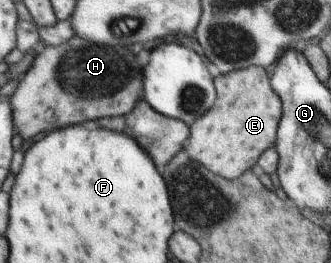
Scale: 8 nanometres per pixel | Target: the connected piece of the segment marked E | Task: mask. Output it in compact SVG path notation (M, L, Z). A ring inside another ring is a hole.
M261 66L242 67L237 71L220 74L214 79L214 85L217 89L217 101L203 117L190 125L190 136L184 151L189 157L203 163L215 175L232 180L251 169L257 163L257 157L275 143L278 123L282 116L282 101L277 92L271 89L269 70Z

